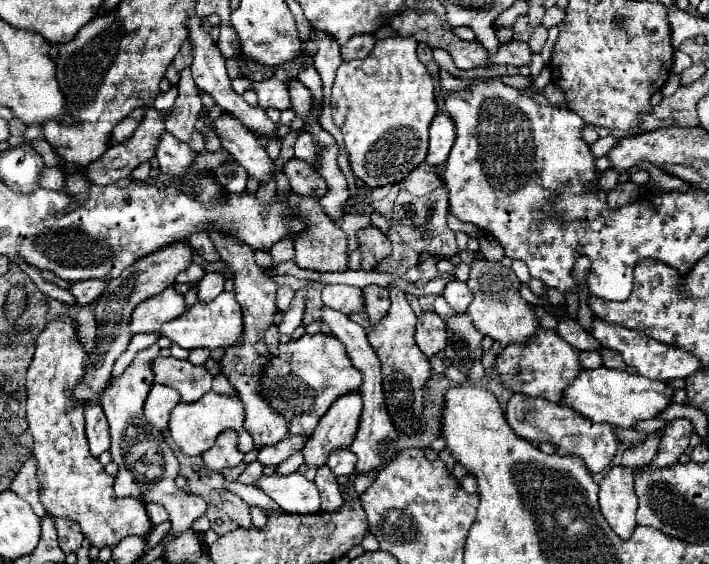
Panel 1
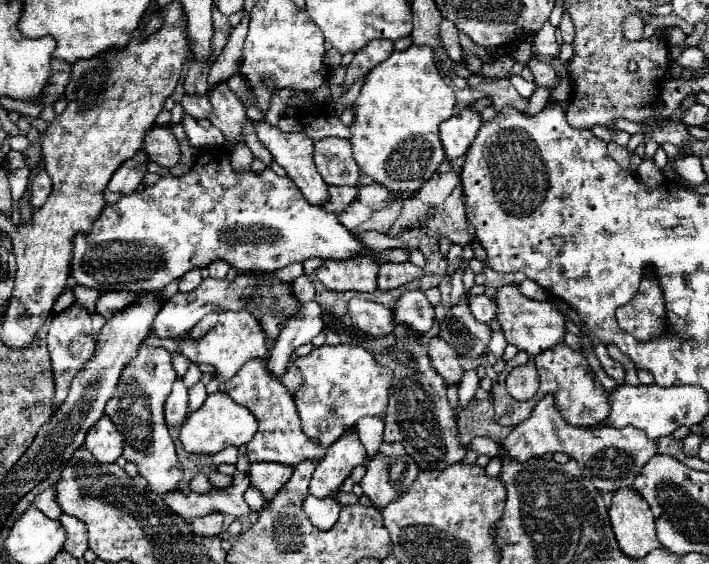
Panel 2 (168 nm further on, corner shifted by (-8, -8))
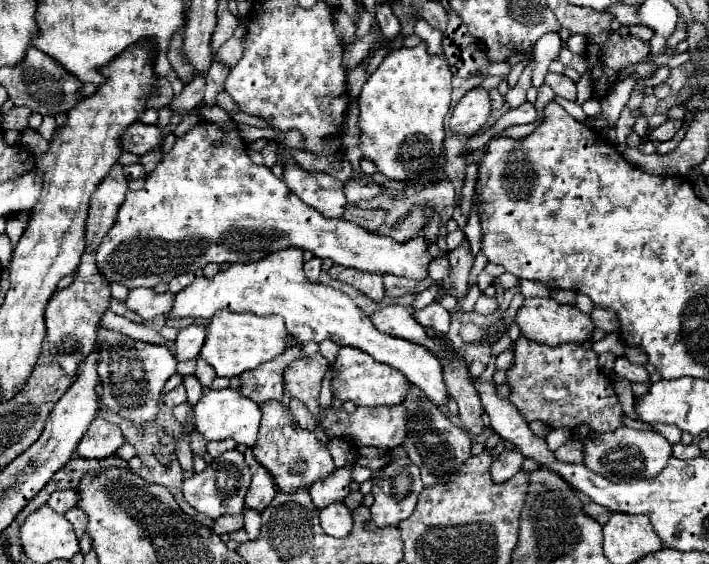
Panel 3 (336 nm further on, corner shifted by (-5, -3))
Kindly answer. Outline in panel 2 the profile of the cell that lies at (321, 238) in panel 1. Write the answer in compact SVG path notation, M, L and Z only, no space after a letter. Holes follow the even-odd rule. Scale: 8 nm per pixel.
M367 255L349 257L343 261L327 259L315 269L315 277L333 291L361 291L371 293L377 289L377 265Z

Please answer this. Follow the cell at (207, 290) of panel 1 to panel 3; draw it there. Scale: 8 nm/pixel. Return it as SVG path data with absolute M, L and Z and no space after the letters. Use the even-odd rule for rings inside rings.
M186 326L178 332L178 338L176 338L176 360L178 362L186 362L186 360L196 360L198 354L200 354L200 348L204 344L204 336L206 336L206 330L202 326Z

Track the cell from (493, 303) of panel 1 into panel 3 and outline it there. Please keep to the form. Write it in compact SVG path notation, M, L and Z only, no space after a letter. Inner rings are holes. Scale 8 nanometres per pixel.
M554 298L524 300L524 304L516 314L516 324L520 326L520 332L530 340L536 340L540 344L552 344L552 346L560 346L564 342L584 344L592 340L592 332L594 332L594 322L590 314L582 314L574 304L558 304Z

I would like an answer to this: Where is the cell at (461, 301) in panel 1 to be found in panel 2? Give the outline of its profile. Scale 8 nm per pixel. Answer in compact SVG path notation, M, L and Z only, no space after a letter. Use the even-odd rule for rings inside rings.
M469 295L467 297L469 309L473 313L473 317L481 323L489 323L495 315L495 301L489 299L487 295Z

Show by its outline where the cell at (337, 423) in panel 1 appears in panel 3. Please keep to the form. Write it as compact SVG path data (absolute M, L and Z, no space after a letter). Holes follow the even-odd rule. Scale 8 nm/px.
M344 466L336 470L334 476L328 476L328 480L318 480L310 488L312 502L318 510L336 502L344 502L344 498L350 494L350 482L352 482L350 472L352 472L352 466Z

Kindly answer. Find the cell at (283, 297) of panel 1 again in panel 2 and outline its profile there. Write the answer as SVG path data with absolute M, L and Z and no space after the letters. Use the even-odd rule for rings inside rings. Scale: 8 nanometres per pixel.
M301 275L299 279L295 279L293 285L291 285L291 289L293 289L293 297L295 297L299 303L307 303L307 301L311 301L313 295L315 295L315 287L313 287L313 283L309 281L307 275Z

